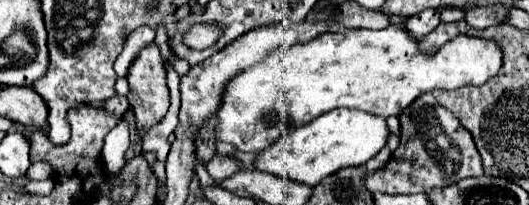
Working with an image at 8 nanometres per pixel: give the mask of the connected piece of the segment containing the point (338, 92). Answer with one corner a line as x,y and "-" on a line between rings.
389,24
383,30
369,28
345,28
341,32
325,32
307,44
295,44
291,48
275,48
263,62
235,76
225,92
217,112
215,134
223,142
231,142
241,152
263,152
273,144
283,130
291,130
311,122
313,118
333,108
357,108
373,112
377,116
401,114
413,100
433,90
457,90
463,86
481,86
489,78
497,76
503,64
501,46
495,40
481,40
477,36
455,36
439,50
425,54
419,50
421,38
409,34
403,24

